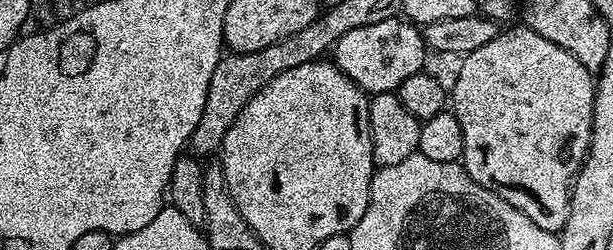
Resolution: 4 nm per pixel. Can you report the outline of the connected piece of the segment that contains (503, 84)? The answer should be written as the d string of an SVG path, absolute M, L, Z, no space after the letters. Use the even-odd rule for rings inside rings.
M518 27L500 31L493 42L485 42L462 57L455 85L449 88L449 108L465 134L461 163L471 180L505 198L525 218L533 218L541 230L558 234L569 218L571 185L591 145L595 80L569 50L553 46L549 38L541 38L532 28Z

